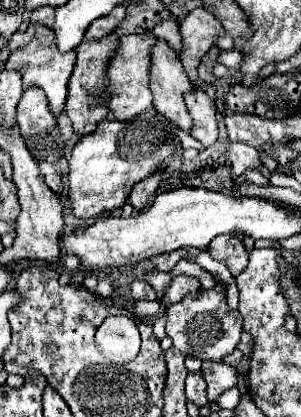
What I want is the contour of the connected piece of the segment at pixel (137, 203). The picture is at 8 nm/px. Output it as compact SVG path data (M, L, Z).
M163 171L153 173L151 177L139 181L139 183L133 187L133 191L131 191L131 195L129 195L129 203L131 203L131 207L133 207L135 211L145 209L149 197L157 191L157 187L159 187L159 183L161 183L161 173L163 173Z

